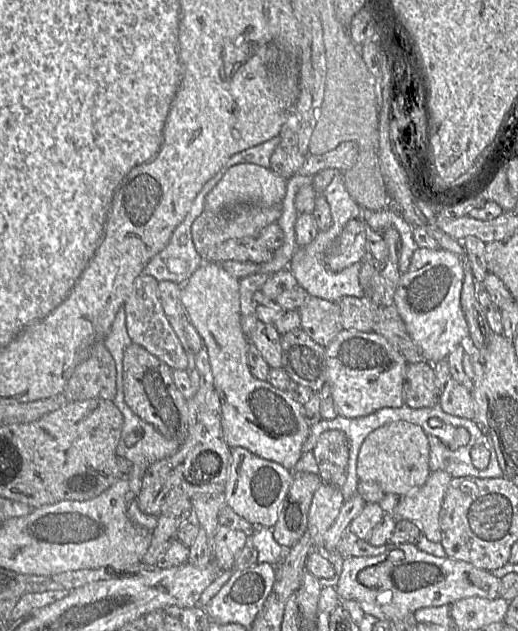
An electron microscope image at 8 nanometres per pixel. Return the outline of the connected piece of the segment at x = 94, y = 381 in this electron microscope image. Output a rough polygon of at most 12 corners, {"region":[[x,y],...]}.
{"region":[[102,343],[76,366],[67,402],[113,400],[115,361]]}

